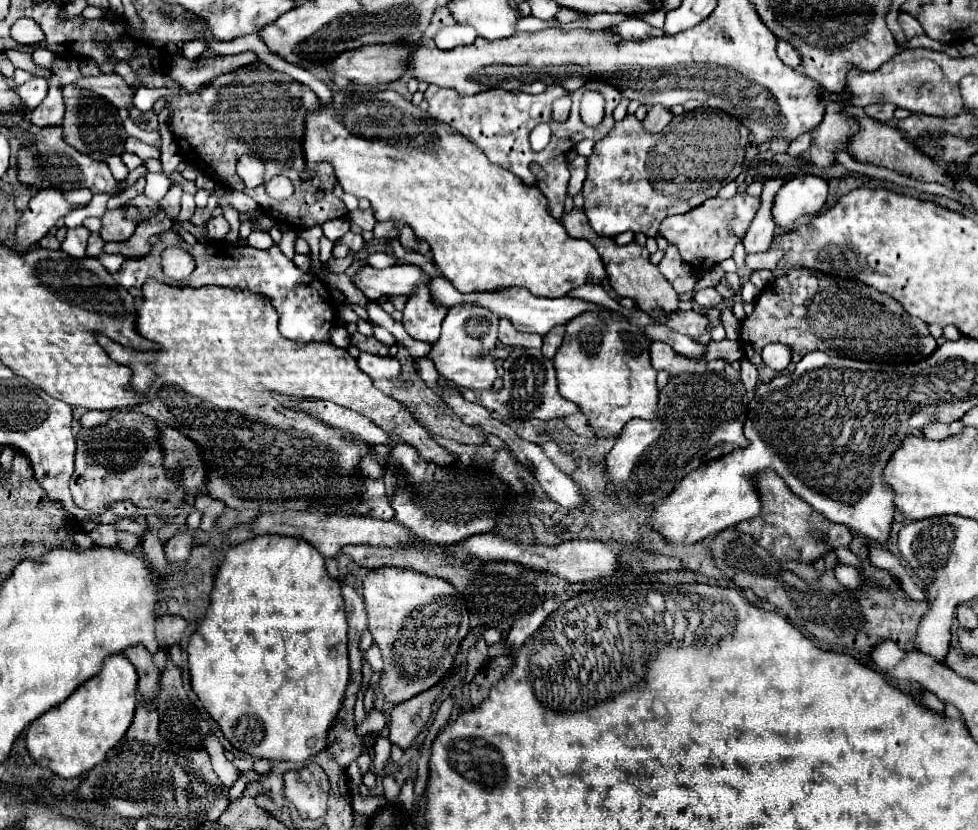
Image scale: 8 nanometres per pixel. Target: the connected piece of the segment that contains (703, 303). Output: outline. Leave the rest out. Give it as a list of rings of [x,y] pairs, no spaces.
[[[702,289],[694,293],[694,301],[698,303],[698,307],[710,309],[710,307],[718,307],[724,301],[724,297],[716,289]]]

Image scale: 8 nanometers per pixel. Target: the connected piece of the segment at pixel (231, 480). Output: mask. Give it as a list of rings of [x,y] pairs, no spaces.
[[[148,279],[142,287],[144,295],[142,299],[138,301],[136,305],[136,311],[138,311],[138,323],[136,323],[136,329],[140,329],[140,335],[142,337],[148,337],[150,341],[156,341],[162,345],[160,351],[152,351],[152,353],[140,353],[140,351],[134,351],[134,349],[128,349],[124,345],[118,345],[114,341],[110,341],[108,337],[104,335],[98,335],[98,341],[100,345],[106,349],[108,355],[114,357],[116,363],[120,365],[128,365],[130,369],[134,369],[134,375],[132,375],[132,389],[136,389],[138,393],[144,393],[148,397],[148,401],[144,405],[138,405],[134,411],[138,413],[144,413],[152,419],[156,419],[158,423],[166,423],[168,427],[172,429],[178,429],[180,433],[184,433],[188,439],[192,439],[200,449],[202,449],[202,455],[204,455],[204,463],[206,463],[206,493],[214,499],[220,499],[226,503],[226,507],[232,507],[232,509],[254,509],[254,511],[286,511],[286,509],[294,509],[294,511],[318,511],[322,507],[328,507],[332,509],[334,513],[344,513],[344,515],[368,515],[368,517],[376,517],[376,519],[384,519],[384,521],[390,521],[394,517],[394,509],[390,507],[390,499],[388,499],[388,493],[386,493],[386,487],[384,487],[384,479],[364,479],[360,475],[360,461],[372,451],[372,445],[364,445],[364,441],[356,441],[352,439],[350,433],[346,431],[340,431],[340,429],[332,429],[330,425],[326,425],[324,421],[316,419],[316,417],[310,417],[308,413],[304,411],[294,411],[294,409],[286,409],[284,405],[280,405],[276,399],[274,399],[274,393],[278,395],[286,395],[286,397],[296,397],[296,399],[326,399],[326,401],[334,401],[342,407],[348,407],[352,411],[358,411],[362,413],[364,417],[370,417],[372,423],[376,423],[380,429],[384,429],[388,435],[400,435],[400,441],[402,443],[408,443],[412,445],[418,455],[424,459],[424,461],[432,461],[432,463],[438,463],[440,467],[448,467],[452,463],[456,463],[456,457],[446,451],[442,445],[438,445],[428,429],[424,429],[416,417],[396,399],[392,399],[390,395],[384,395],[382,391],[378,391],[372,383],[372,379],[358,367],[358,361],[346,351],[346,349],[340,349],[332,343],[296,343],[296,341],[290,341],[286,339],[280,331],[278,331],[278,313],[276,309],[272,307],[270,299],[262,293],[254,293],[254,291],[248,291],[248,289],[236,289],[236,287],[222,287],[222,285],[202,285],[202,287],[172,287],[172,285],[166,285],[166,283],[160,283],[156,279]]]

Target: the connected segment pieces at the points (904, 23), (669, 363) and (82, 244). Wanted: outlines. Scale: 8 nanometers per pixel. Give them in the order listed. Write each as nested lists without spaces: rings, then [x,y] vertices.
[[[900,13],[900,15],[898,15],[898,23],[900,23],[900,27],[904,29],[904,33],[906,33],[908,39],[918,37],[918,35],[924,33],[922,27],[920,27],[920,23],[918,23],[912,15],[908,15],[908,13]]]
[[[654,341],[650,345],[650,359],[656,371],[666,371],[670,377],[676,377],[680,373],[702,373],[706,369],[714,369],[714,365],[706,361],[678,355],[668,343],[662,343],[662,341]]]
[[[76,227],[76,229],[68,229],[66,239],[62,241],[60,249],[74,259],[82,259],[86,257],[86,239],[88,239],[90,231],[86,227]]]

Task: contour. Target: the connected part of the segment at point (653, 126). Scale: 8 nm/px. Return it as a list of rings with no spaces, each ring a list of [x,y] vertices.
[[[662,105],[648,107],[648,115],[644,117],[642,125],[646,133],[660,133],[672,121],[672,113]]]

